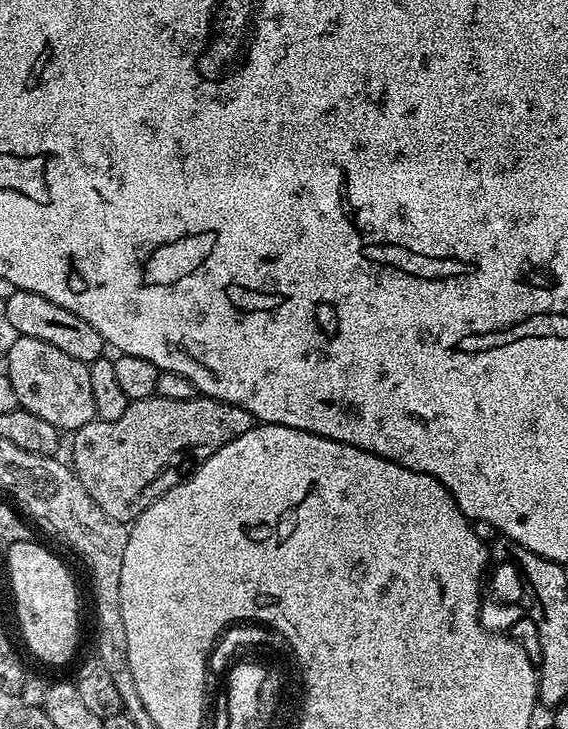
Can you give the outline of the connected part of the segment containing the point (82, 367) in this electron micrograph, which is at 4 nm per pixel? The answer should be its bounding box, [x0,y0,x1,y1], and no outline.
[6,336,96,434]

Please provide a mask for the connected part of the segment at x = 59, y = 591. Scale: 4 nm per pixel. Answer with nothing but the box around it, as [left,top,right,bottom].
[12,543,80,664]

